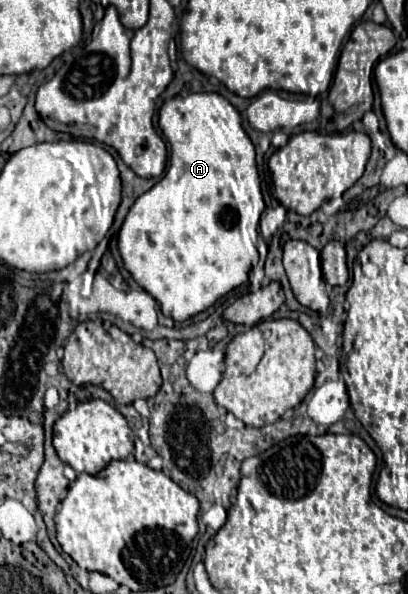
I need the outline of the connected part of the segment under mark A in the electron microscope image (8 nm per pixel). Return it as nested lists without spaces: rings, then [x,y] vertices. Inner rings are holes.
[[[190,93],[186,97],[172,97],[160,107],[158,125],[160,125],[162,135],[166,135],[166,139],[170,143],[170,167],[168,167],[166,175],[150,191],[140,195],[134,201],[134,205],[130,207],[126,219],[124,219],[124,225],[120,227],[120,233],[118,233],[118,249],[120,249],[120,255],[122,255],[124,267],[130,271],[134,281],[160,303],[160,311],[166,317],[172,317],[174,321],[186,321],[188,317],[194,317],[194,315],[206,311],[214,301],[218,301],[222,295],[236,289],[238,285],[242,285],[248,279],[248,273],[254,265],[254,259],[258,259],[258,251],[254,241],[252,241],[252,235],[256,235],[256,231],[258,231],[265,203],[262,193],[260,193],[260,178],[258,171],[256,171],[254,145],[248,139],[246,131],[242,129],[240,113],[222,95],[218,95],[218,93]]]

